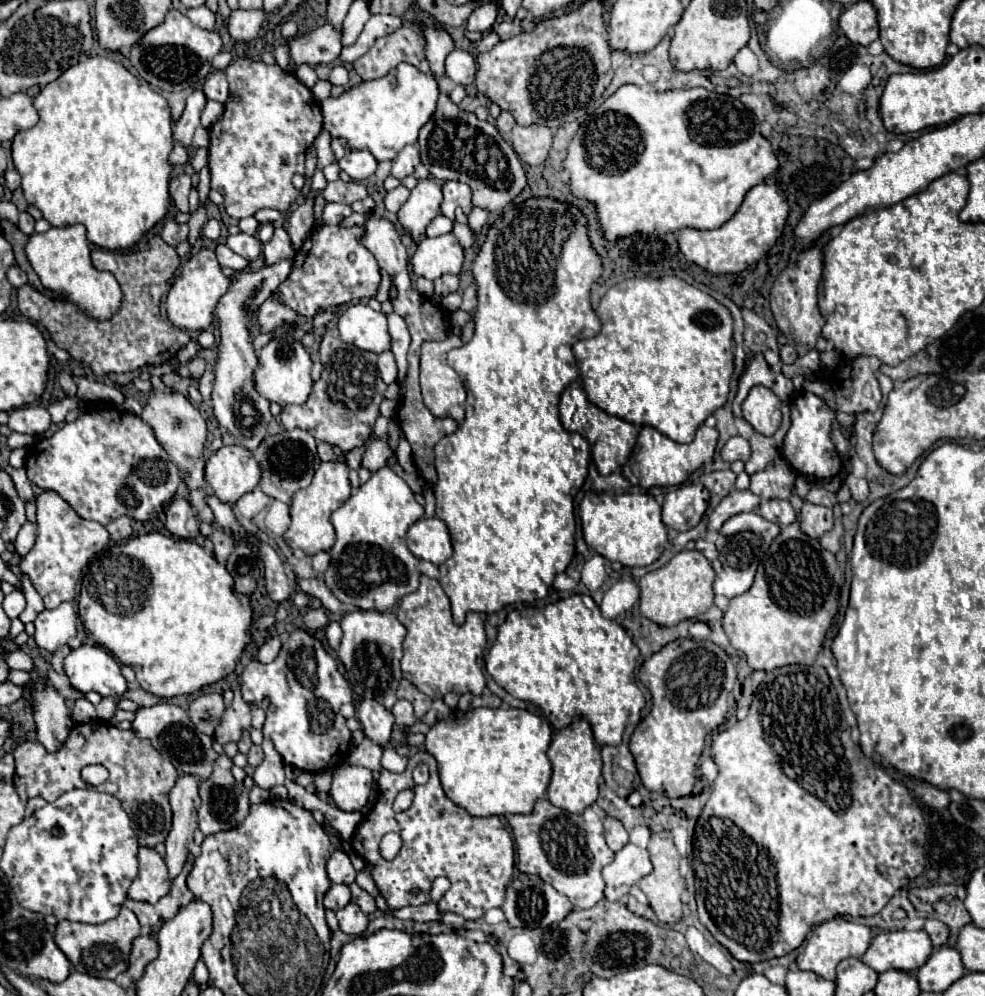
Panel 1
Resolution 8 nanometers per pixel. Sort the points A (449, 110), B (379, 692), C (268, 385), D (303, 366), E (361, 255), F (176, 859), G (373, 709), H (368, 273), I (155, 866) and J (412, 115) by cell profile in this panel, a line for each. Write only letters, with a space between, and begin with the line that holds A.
A
B
C D
E H
F
G
I
J

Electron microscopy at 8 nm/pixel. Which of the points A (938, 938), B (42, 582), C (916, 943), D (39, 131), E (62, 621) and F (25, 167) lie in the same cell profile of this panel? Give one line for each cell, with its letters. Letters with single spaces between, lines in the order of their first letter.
A
B
C
D F
E

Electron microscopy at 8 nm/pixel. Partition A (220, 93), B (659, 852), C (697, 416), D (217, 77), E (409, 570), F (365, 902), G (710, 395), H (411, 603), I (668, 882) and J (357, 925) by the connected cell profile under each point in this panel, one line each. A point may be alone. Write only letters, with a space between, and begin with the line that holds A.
A D
B I
C G
E
F
H
J

